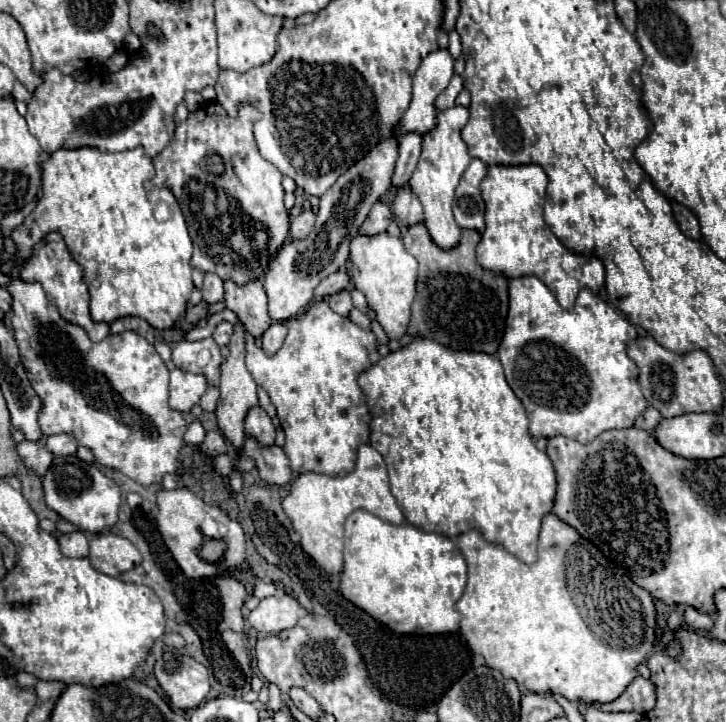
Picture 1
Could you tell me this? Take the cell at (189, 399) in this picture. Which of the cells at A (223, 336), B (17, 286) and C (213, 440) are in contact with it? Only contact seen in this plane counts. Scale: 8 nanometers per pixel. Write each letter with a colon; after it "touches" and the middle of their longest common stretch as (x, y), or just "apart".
A: apart
B: touches (168, 396)
C: apart

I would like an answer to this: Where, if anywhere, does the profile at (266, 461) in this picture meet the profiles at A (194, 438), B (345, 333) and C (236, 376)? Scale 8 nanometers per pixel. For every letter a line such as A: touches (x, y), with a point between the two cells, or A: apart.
A: apart
B: touches (289, 461)
C: touches (242, 446)

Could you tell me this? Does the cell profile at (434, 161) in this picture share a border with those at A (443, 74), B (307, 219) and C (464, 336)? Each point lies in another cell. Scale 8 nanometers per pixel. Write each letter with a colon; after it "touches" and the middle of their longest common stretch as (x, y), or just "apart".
A: touches (434, 126)
B: apart
C: touches (438, 244)

